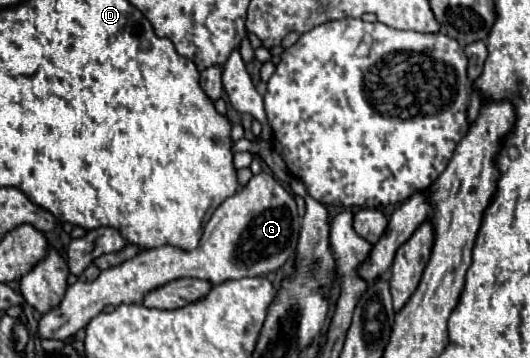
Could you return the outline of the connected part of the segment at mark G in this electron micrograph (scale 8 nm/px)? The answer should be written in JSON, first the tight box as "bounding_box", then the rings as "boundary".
{"bounding_box":[39,171,301,341],"boundary":[[[261,171],[253,175],[243,189],[227,197],[213,211],[209,223],[203,229],[203,237],[197,249],[181,251],[173,245],[163,245],[159,249],[141,251],[133,259],[101,271],[101,275],[91,283],[73,283],[67,289],[61,305],[41,317],[39,335],[43,339],[49,337],[63,341],[83,329],[93,317],[103,311],[105,305],[117,307],[141,303],[149,291],[181,277],[207,279],[219,285],[229,279],[267,275],[279,269],[295,253],[299,229],[301,223],[293,195],[283,185],[279,185],[279,181],[271,173]]]}

